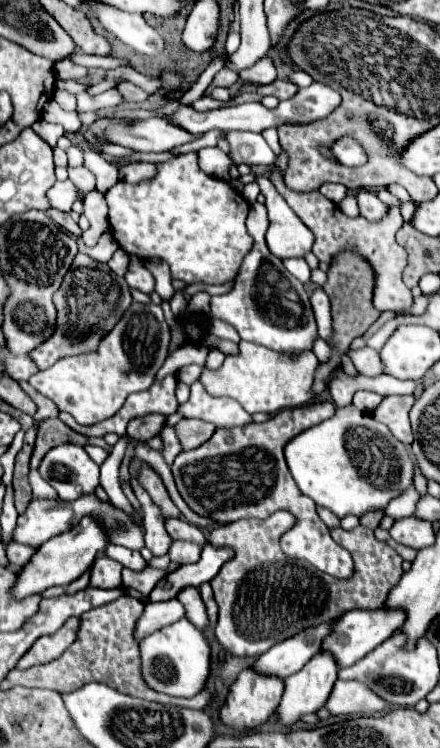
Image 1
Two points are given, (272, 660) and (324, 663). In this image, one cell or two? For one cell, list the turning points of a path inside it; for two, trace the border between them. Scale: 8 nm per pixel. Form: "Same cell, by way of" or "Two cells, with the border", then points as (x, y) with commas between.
Two cells, with the border (284, 681), (286, 678), (289, 678), (292, 674), (299, 672), (308, 663), (308, 660), (310, 660), (310, 658), (313, 658), (316, 654), (320, 653)

